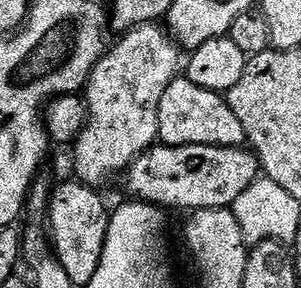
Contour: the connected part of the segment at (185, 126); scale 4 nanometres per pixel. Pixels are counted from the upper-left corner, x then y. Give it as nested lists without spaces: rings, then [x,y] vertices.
[[[178,77],[166,85],[158,105],[158,139],[163,146],[214,145],[215,147],[242,147],[246,140],[242,121],[234,117],[227,98],[219,91],[202,89],[186,77]]]

